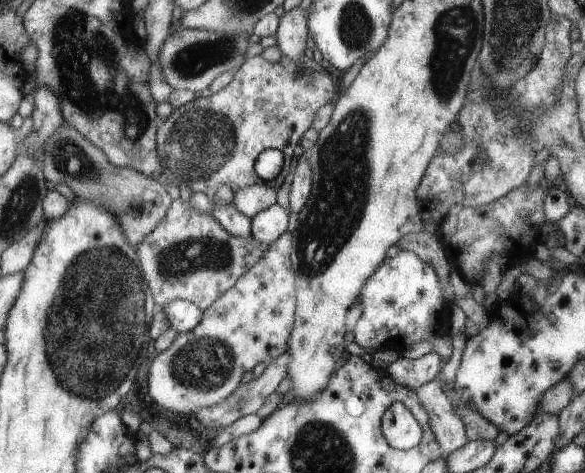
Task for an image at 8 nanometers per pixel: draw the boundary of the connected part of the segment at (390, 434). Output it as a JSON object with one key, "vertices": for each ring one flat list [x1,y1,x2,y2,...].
{"vertices":[[396,402,383,413,382,434,389,446,407,451,418,445,421,429,416,418,400,402]]}

